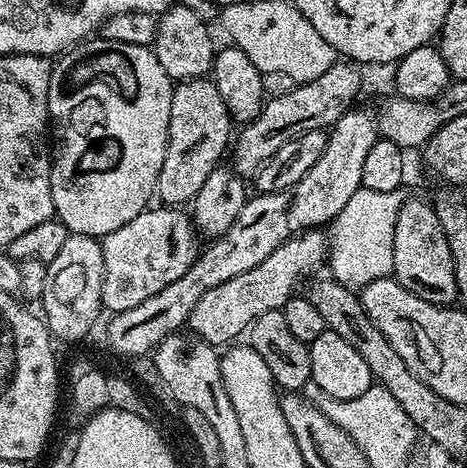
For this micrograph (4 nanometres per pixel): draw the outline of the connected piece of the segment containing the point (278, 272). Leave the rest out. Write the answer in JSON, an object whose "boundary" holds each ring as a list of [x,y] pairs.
{"boundary":[[[311,229],[301,232],[297,237],[284,241],[256,269],[248,269],[248,273],[240,273],[240,277],[232,277],[232,281],[224,281],[224,285],[216,285],[216,289],[208,289],[200,301],[196,301],[196,309],[192,309],[189,330],[199,335],[204,341],[215,345],[230,345],[238,334],[245,332],[260,313],[281,311],[283,305],[295,298],[298,282],[309,280],[323,270],[328,259],[328,235],[325,230]]]}

